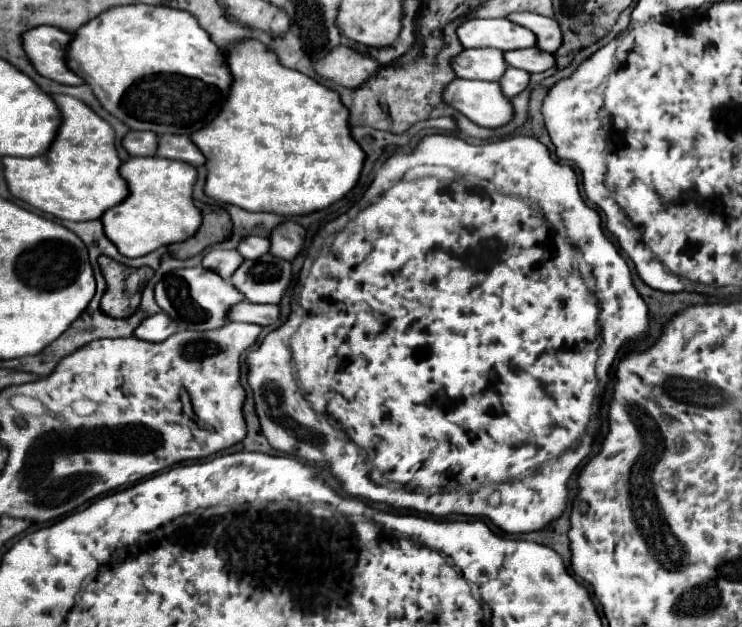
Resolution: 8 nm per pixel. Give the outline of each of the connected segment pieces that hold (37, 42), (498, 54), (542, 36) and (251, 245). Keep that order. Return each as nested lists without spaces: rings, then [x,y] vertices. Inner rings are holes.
[[[40,25],[28,29],[22,35],[22,47],[30,63],[36,67],[36,71],[42,77],[48,77],[64,85],[82,85],[84,81],[78,75],[74,75],[64,63],[64,53],[70,39],[72,35],[68,35],[58,27]]]
[[[464,49],[460,55],[450,59],[450,65],[460,79],[498,81],[508,67],[502,51],[496,49]]]
[[[512,13],[508,15],[508,19],[516,25],[522,25],[526,29],[530,29],[536,35],[536,47],[548,53],[554,53],[560,43],[562,43],[562,31],[556,23],[556,19],[550,17],[542,17],[536,13]]]
[[[248,235],[248,237],[244,237],[244,239],[238,243],[238,247],[236,247],[236,251],[238,251],[244,259],[258,259],[258,257],[262,257],[264,253],[268,253],[268,249],[270,249],[270,241],[268,241],[266,237],[258,237],[258,235]]]

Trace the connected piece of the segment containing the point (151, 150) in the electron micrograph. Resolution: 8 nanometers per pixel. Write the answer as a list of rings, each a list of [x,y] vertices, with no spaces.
[[[128,131],[122,139],[122,147],[130,155],[156,155],[158,135],[152,131]]]

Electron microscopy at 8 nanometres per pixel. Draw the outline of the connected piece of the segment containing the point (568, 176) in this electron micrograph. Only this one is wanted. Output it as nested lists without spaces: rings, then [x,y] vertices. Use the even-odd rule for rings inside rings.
[[[436,133],[436,135],[426,135],[426,137],[422,137],[422,141],[420,141],[420,143],[418,143],[418,145],[416,145],[416,149],[414,149],[414,151],[410,151],[410,153],[394,153],[394,155],[390,155],[390,157],[388,157],[388,161],[386,161],[386,163],[384,163],[384,165],[382,165],[382,167],[380,167],[380,171],[378,171],[378,173],[376,173],[376,177],[374,177],[374,181],[372,181],[372,185],[370,185],[370,189],[368,189],[368,191],[366,191],[366,195],[364,195],[364,197],[362,197],[362,207],[364,207],[364,205],[366,205],[366,203],[370,203],[370,201],[374,201],[374,203],[372,203],[372,205],[368,205],[368,207],[366,207],[366,209],[362,209],[362,211],[360,211],[360,213],[358,213],[358,215],[356,215],[356,217],[354,217],[354,219],[352,219],[352,221],[350,221],[350,223],[348,223],[348,227],[344,227],[344,231],[340,231],[340,235],[336,235],[336,239],[334,239],[334,241],[332,241],[332,243],[330,243],[330,245],[324,245],[324,247],[321,247],[321,246],[322,246],[322,245],[323,245],[323,243],[326,243],[326,242],[329,242],[329,241],[330,241],[330,240],[331,240],[331,238],[330,238],[330,239],[329,239],[329,238],[324,238],[324,239],[323,239],[323,238],[322,238],[322,237],[321,237],[321,236],[322,236],[322,227],[320,227],[320,228],[319,228],[319,230],[318,230],[318,231],[317,231],[317,233],[316,233],[316,235],[315,235],[315,237],[314,237],[314,238],[313,238],[313,241],[312,241],[312,243],[311,243],[311,245],[310,245],[310,247],[309,247],[309,248],[308,248],[308,250],[307,250],[307,254],[306,254],[306,257],[305,257],[305,261],[304,261],[304,265],[303,265],[303,267],[302,267],[302,269],[301,269],[301,271],[300,271],[300,273],[299,273],[299,276],[298,276],[298,278],[297,278],[297,281],[296,281],[296,284],[295,284],[295,286],[294,286],[294,287],[293,287],[293,294],[292,294],[292,301],[299,301],[299,303],[300,303],[300,305],[302,305],[302,307],[304,307],[304,311],[306,311],[306,315],[303,315],[303,316],[304,316],[304,317],[301,317],[301,318],[299,318],[299,319],[298,319],[298,321],[297,321],[297,320],[296,320],[296,322],[298,322],[298,324],[299,324],[299,326],[298,326],[298,327],[297,327],[297,328],[295,328],[295,327],[294,327],[294,326],[293,326],[293,325],[291,325],[291,314],[290,314],[290,316],[289,316],[289,318],[288,318],[288,320],[287,320],[287,321],[286,321],[286,323],[284,323],[284,325],[280,325],[280,327],[278,327],[278,329],[274,329],[274,331],[270,331],[270,333],[268,333],[268,335],[266,335],[266,337],[264,337],[264,341],[262,341],[262,343],[260,343],[260,347],[258,347],[258,349],[256,349],[256,351],[250,351],[250,353],[248,353],[248,357],[246,357],[246,363],[248,363],[248,385],[250,385],[250,387],[252,387],[252,393],[254,393],[254,407],[256,407],[256,415],[258,415],[258,419],[260,419],[260,429],[262,429],[262,435],[264,435],[264,437],[266,437],[266,441],[268,441],[268,443],[270,443],[270,445],[272,445],[272,447],[274,447],[274,449],[276,449],[276,451],[280,451],[280,453],[288,453],[288,455],[292,455],[292,456],[291,456],[291,457],[296,457],[296,459],[298,459],[298,461],[300,461],[300,463],[302,463],[302,465],[306,465],[306,467],[312,467],[312,469],[318,469],[318,473],[316,473],[316,477],[318,477],[318,479],[322,479],[322,481],[324,481],[324,483],[326,483],[326,485],[328,485],[328,487],[330,487],[330,489],[334,489],[334,499],[328,499],[328,503],[324,503],[324,505],[332,505],[332,507],[334,507],[334,509],[336,509],[336,511],[340,511],[340,513],[342,513],[342,515],[344,515],[344,517],[360,517],[360,515],[364,515],[364,513],[366,513],[366,509],[362,509],[362,507],[360,507],[360,505],[366,505],[366,507],[370,507],[370,509],[374,509],[374,508],[372,508],[372,507],[371,507],[371,506],[370,506],[370,505],[369,505],[369,504],[368,504],[368,503],[366,503],[366,502],[365,502],[365,501],[364,501],[364,500],[362,500],[362,499],[360,499],[360,498],[357,498],[357,497],[364,497],[364,499],[370,499],[370,501],[374,501],[374,503],[386,503],[386,505],[388,505],[388,507],[392,507],[392,509],[410,509],[410,511],[416,511],[416,513],[424,513],[424,515],[434,515],[434,517],[448,517],[448,515],[468,515],[468,517],[488,517],[488,519],[490,519],[490,521],[492,521],[492,523],[494,523],[494,525],[496,525],[496,527],[498,527],[498,529],[502,529],[502,531],[504,531],[504,533],[532,533],[532,531],[540,531],[540,529],[543,529],[543,528],[544,528],[544,527],[546,527],[546,526],[547,526],[547,525],[550,525],[550,523],[551,523],[551,522],[553,522],[553,521],[556,521],[556,519],[558,519],[558,517],[560,517],[560,515],[562,515],[562,513],[564,513],[564,509],[566,509],[566,501],[568,501],[568,495],[570,495],[570,479],[572,479],[572,475],[574,475],[574,471],[576,471],[576,469],[578,469],[578,467],[580,467],[580,465],[582,465],[582,463],[584,463],[584,461],[586,461],[586,459],[588,459],[588,457],[590,457],[590,453],[592,453],[592,445],[594,445],[594,438],[595,438],[595,434],[596,434],[596,431],[597,431],[597,430],[598,430],[598,428],[599,428],[599,427],[600,427],[600,421],[599,421],[599,418],[598,418],[598,416],[597,416],[597,415],[595,415],[595,414],[594,414],[594,416],[593,416],[593,417],[592,417],[592,411],[594,411],[594,403],[596,403],[596,389],[598,389],[598,381],[599,381],[599,386],[600,386],[600,388],[602,388],[602,387],[603,387],[603,386],[604,386],[604,385],[605,385],[605,384],[606,384],[606,383],[607,383],[607,381],[608,381],[608,379],[609,379],[609,376],[608,376],[608,373],[610,373],[610,369],[612,369],[612,365],[614,365],[614,361],[616,361],[616,357],[618,357],[618,353],[620,353],[620,351],[622,351],[622,349],[624,349],[624,345],[626,345],[626,343],[630,343],[630,341],[634,341],[634,343],[640,343],[640,341],[642,341],[642,339],[646,339],[646,335],[648,335],[648,329],[650,329],[650,327],[648,327],[648,323],[650,323],[650,317],[648,317],[648,307],[646,307],[646,303],[644,303],[644,299],[642,299],[642,297],[640,297],[640,293],[638,293],[638,291],[636,291],[636,287],[634,287],[634,283],[632,283],[632,273],[630,273],[630,267],[628,267],[628,263],[626,263],[626,261],[624,261],[624,257],[622,257],[622,255],[620,255],[620,253],[618,253],[618,249],[616,249],[616,245],[614,245],[614,243],[612,243],[612,241],[610,241],[610,239],[608,239],[608,237],[606,237],[606,235],[604,235],[604,231],[602,231],[602,223],[600,223],[600,215],[598,215],[598,211],[596,211],[596,209],[592,209],[592,207],[588,207],[588,205],[586,205],[586,203],[584,203],[584,201],[582,201],[582,197],[580,197],[580,191],[578,191],[578,177],[576,177],[576,173],[574,173],[574,169],[572,169],[572,167],[568,167],[568,165],[560,165],[560,163],[556,163],[556,161],[554,161],[554,159],[552,159],[552,157],[550,157],[550,153],[548,153],[548,149],[546,149],[546,147],[544,147],[544,145],[542,145],[542,143],[540,143],[540,141],[538,141],[538,139],[534,139],[534,137],[528,137],[528,135],[514,135],[514,137],[508,137],[508,139],[505,139],[505,138],[500,138],[500,139],[497,139],[497,140],[489,140],[489,142],[488,142],[488,141],[487,141],[487,142],[484,142],[484,143],[482,143],[482,144],[481,144],[481,145],[473,145],[473,144],[470,144],[470,143],[466,143],[466,141],[464,141],[464,139],[460,139],[460,137],[456,137],[456,135],[440,135],[440,133]],[[416,165],[446,165],[446,167],[452,167],[452,169],[454,169],[454,171],[456,171],[456,173],[458,173],[458,175],[478,175],[478,177],[482,177],[482,179],[488,179],[488,181],[492,181],[492,183],[494,183],[494,185],[496,185],[496,187],[498,187],[498,189],[478,189],[478,187],[480,187],[480,185],[478,185],[478,183],[476,183],[476,185],[474,185],[474,183],[440,183],[440,181],[438,181],[438,179],[434,179],[434,177],[424,177],[424,179],[418,179],[418,181],[398,181],[398,183],[396,183],[396,179],[400,179],[400,175],[404,175],[404,173],[406,173],[406,171],[408,171],[408,169],[412,169],[412,167],[416,167]],[[576,250],[577,250],[577,251],[578,251],[578,252],[579,252],[579,253],[581,253],[581,254],[582,254],[582,255],[583,255],[583,256],[584,256],[584,257],[586,257],[586,262],[587,262],[587,263],[588,263],[588,264],[589,264],[589,266],[590,266],[590,268],[591,268],[591,269],[592,269],[592,275],[593,275],[593,277],[596,277],[596,281],[598,281],[598,283],[596,283],[596,284],[595,284],[595,287],[594,287],[594,289],[593,289],[593,293],[592,293],[592,291],[590,291],[590,289],[588,289],[588,287],[586,287],[586,283],[584,283],[584,279],[582,279],[582,277],[580,277],[580,271],[578,271],[578,263],[576,263],[576,259],[574,259],[574,255],[576,255],[576,253],[574,253],[574,251],[576,251]],[[368,445],[370,445],[370,447],[372,447],[372,449],[374,449],[374,447],[378,447],[378,449],[384,449],[384,447],[394,447],[394,451],[398,451],[398,461],[396,461],[396,465],[394,465],[394,467],[392,467],[392,471],[388,471],[388,473],[384,473],[384,477],[386,477],[386,479],[388,479],[388,481],[390,481],[390,483],[398,483],[398,485],[402,485],[402,487],[378,487],[378,485],[376,485],[376,483],[372,483],[372,481],[370,481],[370,477],[368,477],[368,473],[366,473],[366,469],[364,469],[364,463],[366,463],[366,457],[364,457],[364,453],[366,453],[366,451],[372,451],[372,449],[368,449]],[[536,467],[542,467],[542,469],[540,469],[540,471],[538,471],[538,473],[534,473],[534,475],[532,475],[532,477],[526,477],[526,479],[522,479],[522,477],[524,477],[524,475],[528,475],[528,471],[536,471]],[[450,485],[454,485],[454,487],[456,487],[456,491],[454,491],[454,493],[438,493],[438,489],[446,489],[446,487],[450,487]],[[492,495],[498,495],[498,501],[496,501],[496,503],[490,503],[490,499],[492,499]]]

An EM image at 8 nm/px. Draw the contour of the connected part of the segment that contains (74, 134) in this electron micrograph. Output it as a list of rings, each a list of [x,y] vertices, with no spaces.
[[[52,95],[52,99],[62,113],[62,125],[50,149],[30,159],[2,157],[4,179],[14,197],[58,219],[100,219],[104,211],[128,197],[128,185],[118,173],[122,161],[114,147],[114,129],[76,97]]]

